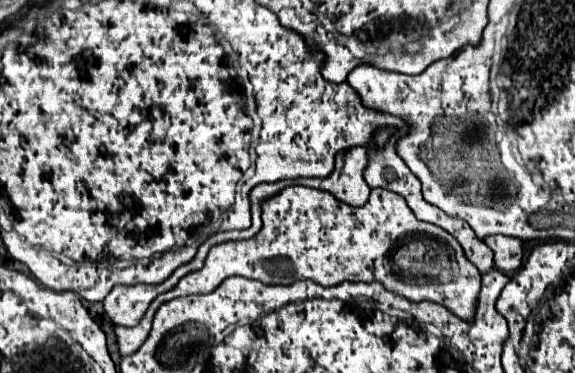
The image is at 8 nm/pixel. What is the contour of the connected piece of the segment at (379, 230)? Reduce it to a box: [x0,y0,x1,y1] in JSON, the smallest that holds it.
[115,186,481,356]

